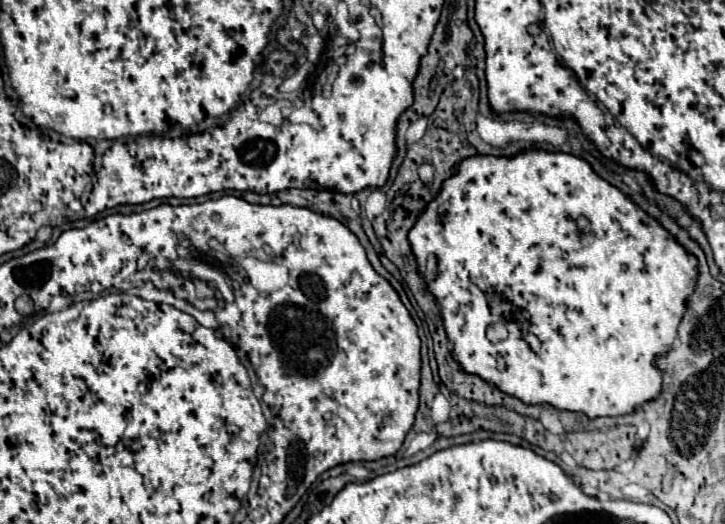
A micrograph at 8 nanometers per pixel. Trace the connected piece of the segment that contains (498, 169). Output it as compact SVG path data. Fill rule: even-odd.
M544 149L520 151L512 157L474 155L474 159L464 159L458 165L458 175L452 175L450 179L446 179L446 183L442 183L442 191L426 205L424 213L412 225L412 229L408 233L408 241L410 241L412 255L418 265L418 275L422 275L428 291L436 297L436 303L440 305L444 329L452 343L454 359L458 359L458 363L462 363L462 369L470 371L470 375L478 375L480 379L486 379L486 383L494 383L496 389L500 389L502 393L506 393L510 397L520 399L526 405L544 405L546 403L560 411L582 413L588 419L626 415L626 413L642 407L642 403L658 399L658 395L662 393L664 371L654 365L654 357L662 357L662 355L670 353L672 341L678 333L678 323L680 323L682 315L686 313L686 299L690 297L690 291L694 291L694 279L698 279L698 259L694 253L688 253L684 249L684 245L680 245L678 239L670 231L666 231L654 217L650 217L632 199L628 199L618 187L610 185L600 175L596 175L596 171L590 167L588 161L584 161L576 155L570 155L570 153L544 151ZM580 217L584 217L590 223L590 229L584 231L582 235L576 225L576 221ZM428 255L436 255L436 271L426 271ZM494 293L502 295L518 311L526 311L530 331L542 343L540 353L532 353L530 347L524 341L520 341L520 337L518 337L520 327L516 323L508 323L510 335L504 341L492 343L486 339L486 327L496 321L496 317L490 313L490 307L488 307ZM498 355L504 355L504 361L506 361L504 371L498 369Z

